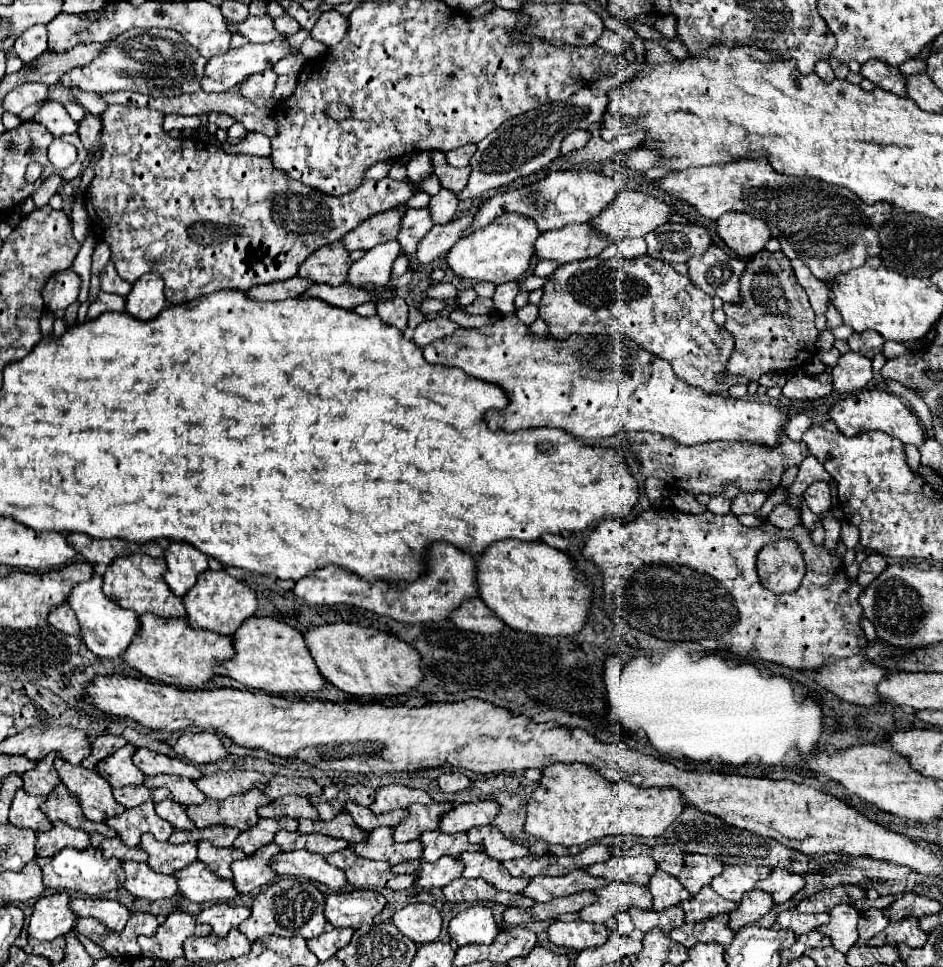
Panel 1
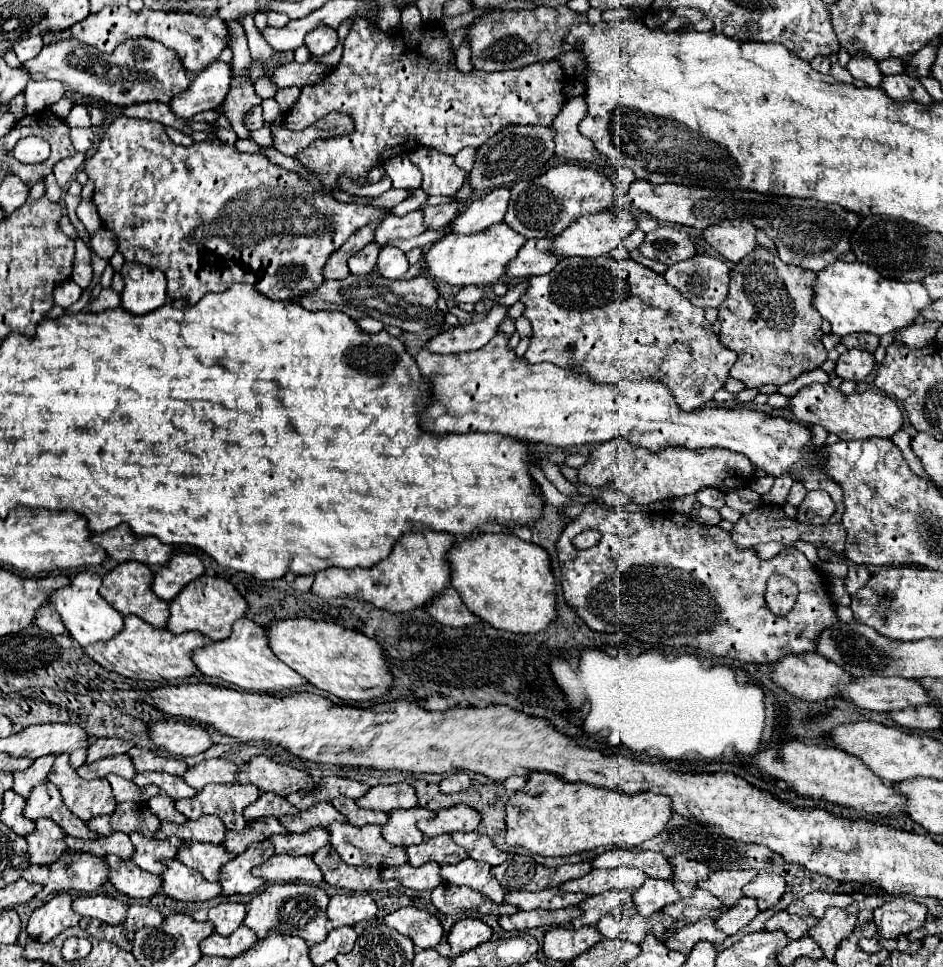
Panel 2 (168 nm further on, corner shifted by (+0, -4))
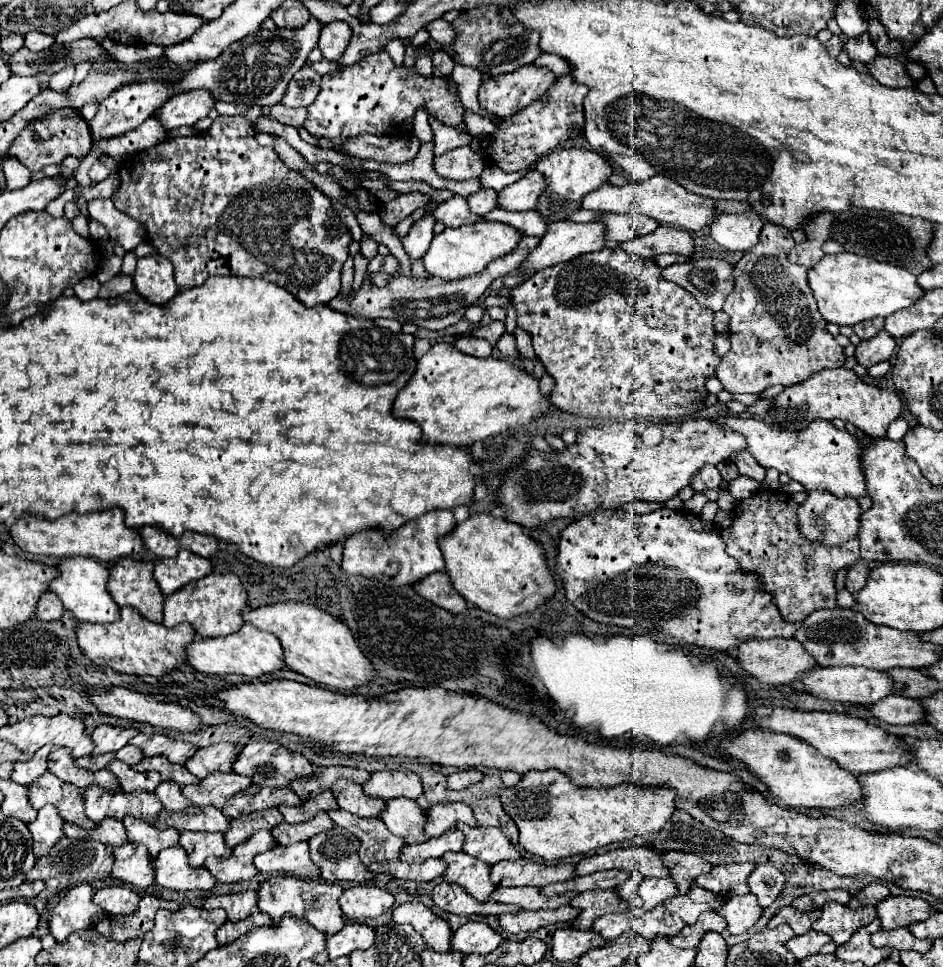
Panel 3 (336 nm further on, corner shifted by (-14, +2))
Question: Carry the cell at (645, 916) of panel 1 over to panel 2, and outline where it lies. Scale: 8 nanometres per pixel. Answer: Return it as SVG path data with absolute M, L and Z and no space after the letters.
M610 912L604 914L596 928L604 934L604 938L622 938L622 940L630 940L634 944L640 944L644 940L644 936L650 930L650 920L642 918L642 916L624 916L622 912Z

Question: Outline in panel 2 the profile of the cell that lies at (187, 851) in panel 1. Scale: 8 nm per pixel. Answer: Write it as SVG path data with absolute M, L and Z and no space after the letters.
M134 832L128 834L132 844L134 844L134 854L132 862L152 874L162 874L166 870L166 860L174 858L178 852L180 838L166 838L166 840L156 840L156 838L144 838L142 834Z

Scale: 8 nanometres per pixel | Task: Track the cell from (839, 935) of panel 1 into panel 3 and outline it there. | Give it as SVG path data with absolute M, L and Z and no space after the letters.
M826 902L822 906L822 916L812 924L816 932L824 932L832 936L832 940L840 946L852 938L852 934L870 924L876 916L876 908L850 908L838 902Z

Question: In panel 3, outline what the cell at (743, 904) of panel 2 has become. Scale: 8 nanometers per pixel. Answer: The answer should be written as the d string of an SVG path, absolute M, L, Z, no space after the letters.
M744 894L744 896L730 898L724 904L724 908L720 908L716 912L726 918L728 934L744 934L748 928L752 928L760 920L764 910L760 908L756 896Z

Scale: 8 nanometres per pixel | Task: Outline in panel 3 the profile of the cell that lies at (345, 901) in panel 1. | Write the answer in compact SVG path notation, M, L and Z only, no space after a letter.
M354 886L344 890L338 902L346 918L364 920L378 918L380 914L390 910L394 904L394 896L388 890L376 886Z

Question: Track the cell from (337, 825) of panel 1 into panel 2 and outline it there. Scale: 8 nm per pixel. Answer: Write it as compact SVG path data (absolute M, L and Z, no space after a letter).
M316 802L314 806L310 806L310 810L298 812L296 816L282 816L278 818L278 822L288 830L288 832L306 832L312 826L322 826L326 828L330 822L346 822L346 818L328 802Z

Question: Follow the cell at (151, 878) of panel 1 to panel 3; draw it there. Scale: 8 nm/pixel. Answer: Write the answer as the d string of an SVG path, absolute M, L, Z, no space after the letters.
M124 844L118 848L112 848L114 854L114 868L112 876L132 884L136 888L150 888L154 880L154 864L148 854L148 850L142 844Z

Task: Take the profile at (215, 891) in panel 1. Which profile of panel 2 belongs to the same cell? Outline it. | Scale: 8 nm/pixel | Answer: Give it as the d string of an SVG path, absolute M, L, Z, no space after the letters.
M172 858L166 864L166 870L162 872L160 878L162 878L162 892L172 900L204 902L220 894L218 882L206 882L206 878L198 874L198 870L188 868L176 858Z

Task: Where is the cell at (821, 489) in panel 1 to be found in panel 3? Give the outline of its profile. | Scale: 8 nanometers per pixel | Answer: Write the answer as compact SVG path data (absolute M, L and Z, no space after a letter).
M808 492L808 500L798 508L798 524L808 540L822 542L826 546L836 546L858 536L860 512L862 510L856 498L850 498L850 496L838 498L838 496L832 496L830 492Z

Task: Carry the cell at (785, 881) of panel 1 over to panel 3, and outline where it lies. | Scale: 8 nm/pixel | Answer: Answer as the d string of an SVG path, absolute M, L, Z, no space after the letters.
M758 864L748 878L750 892L758 898L762 908L768 908L786 886L786 876L772 864Z

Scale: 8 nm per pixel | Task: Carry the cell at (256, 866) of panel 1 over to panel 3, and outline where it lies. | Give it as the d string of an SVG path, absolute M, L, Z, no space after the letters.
M256 832L256 836L252 836L252 840L240 844L240 848L234 848L232 856L228 860L208 860L208 864L204 864L204 868L210 870L210 874L224 884L234 884L240 880L252 880L254 876L258 876L258 868L254 866L254 856L262 854L270 848L276 846L276 840L272 838L270 832Z

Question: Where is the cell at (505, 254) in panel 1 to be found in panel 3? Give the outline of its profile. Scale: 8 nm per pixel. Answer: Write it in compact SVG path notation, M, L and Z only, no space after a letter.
M478 222L460 228L446 228L444 232L432 238L430 248L422 260L430 276L438 276L444 280L466 278L482 272L492 260L512 252L520 244L520 240L522 240L520 230L504 222Z

